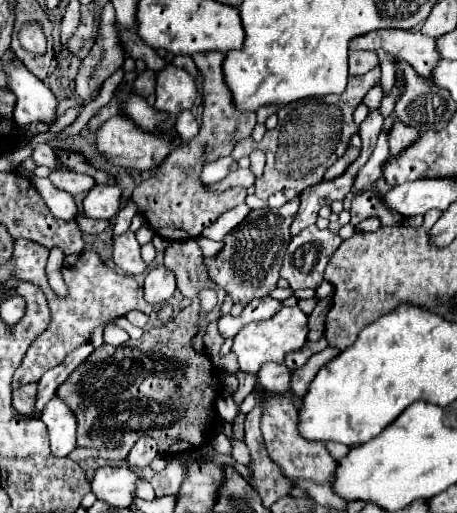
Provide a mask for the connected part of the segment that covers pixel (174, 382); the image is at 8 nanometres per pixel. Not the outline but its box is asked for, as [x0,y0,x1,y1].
[57,239,226,461]

